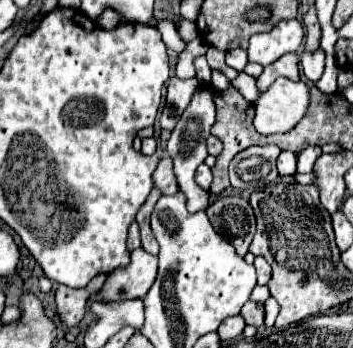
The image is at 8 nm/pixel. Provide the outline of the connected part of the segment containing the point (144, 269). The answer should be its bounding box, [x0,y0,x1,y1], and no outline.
[102,248,158,300]

